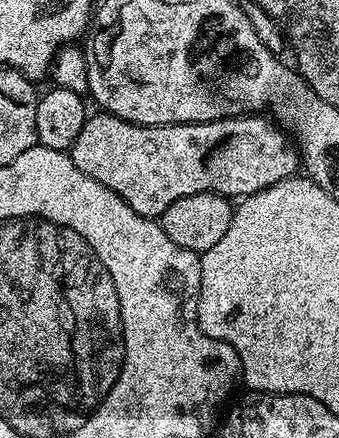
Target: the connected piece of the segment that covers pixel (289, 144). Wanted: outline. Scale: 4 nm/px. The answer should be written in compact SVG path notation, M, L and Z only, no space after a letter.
M97 111L89 115L78 138L74 138L70 155L82 174L90 174L114 190L138 214L158 218L170 202L178 202L186 194L213 192L243 198L297 175L302 161L295 143L283 127L264 118L241 114L205 124L142 126Z

